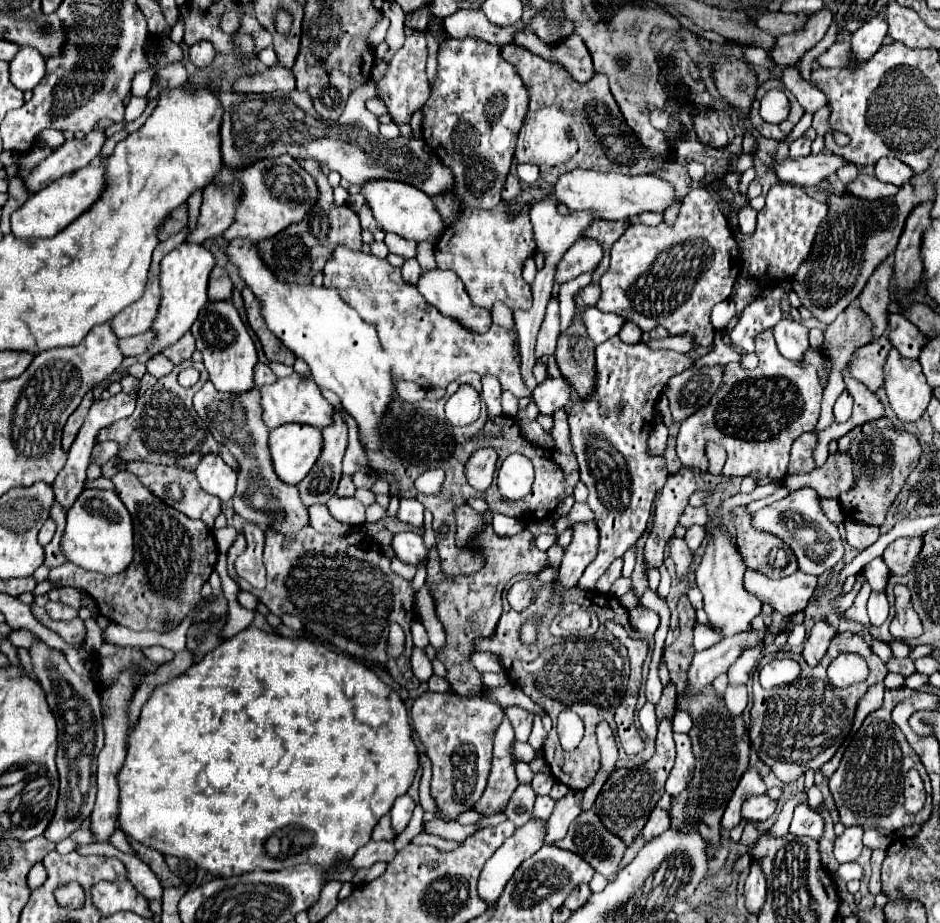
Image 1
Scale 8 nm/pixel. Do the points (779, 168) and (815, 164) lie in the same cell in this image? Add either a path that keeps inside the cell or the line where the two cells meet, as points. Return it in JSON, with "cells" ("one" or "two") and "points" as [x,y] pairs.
{"cells":"one","points":[[809,174]]}

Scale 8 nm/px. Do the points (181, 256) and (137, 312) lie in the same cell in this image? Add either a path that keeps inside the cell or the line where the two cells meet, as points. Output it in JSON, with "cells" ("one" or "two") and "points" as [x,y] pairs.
{"cells":"two","points":[[151,330],[156,317],[158,317],[162,300],[159,278],[160,263],[170,251],[173,251],[180,243],[185,242]]}

